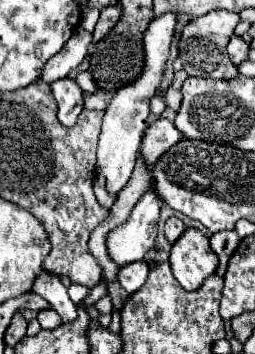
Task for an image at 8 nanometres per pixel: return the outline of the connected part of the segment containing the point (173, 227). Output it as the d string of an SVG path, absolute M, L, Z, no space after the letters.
M170 217L168 221L166 221L166 227L164 227L164 233L166 233L166 237L168 237L168 241L170 243L174 243L180 235L182 235L182 231L186 229L186 225L178 219L178 217Z

